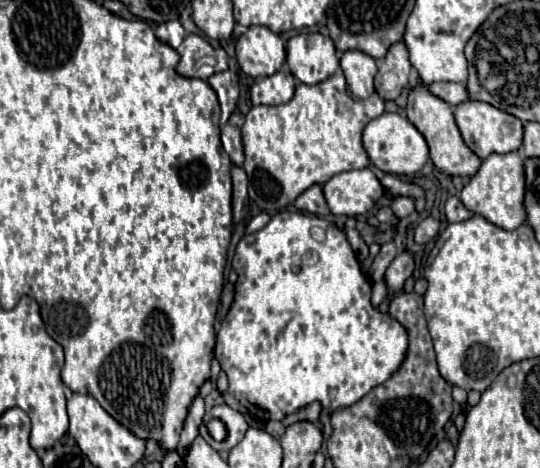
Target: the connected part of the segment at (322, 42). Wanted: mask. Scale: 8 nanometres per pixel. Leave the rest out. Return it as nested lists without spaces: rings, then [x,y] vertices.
[[[299,33],[287,41],[287,65],[297,81],[305,85],[315,85],[325,81],[339,69],[339,59],[335,55],[335,45],[331,37],[323,37],[321,33]]]

